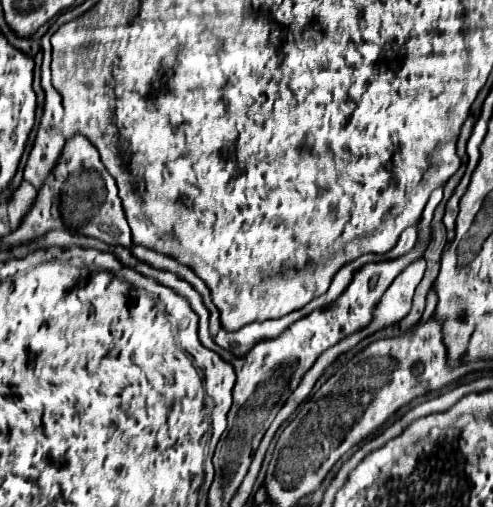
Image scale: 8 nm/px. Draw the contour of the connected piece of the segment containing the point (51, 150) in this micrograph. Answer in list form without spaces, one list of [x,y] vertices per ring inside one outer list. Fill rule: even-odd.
[[[42,114],[40,118],[34,146],[24,166],[24,180],[30,182],[34,188],[40,188],[44,184],[66,142],[60,132],[48,126],[48,120],[62,120],[62,114]]]

